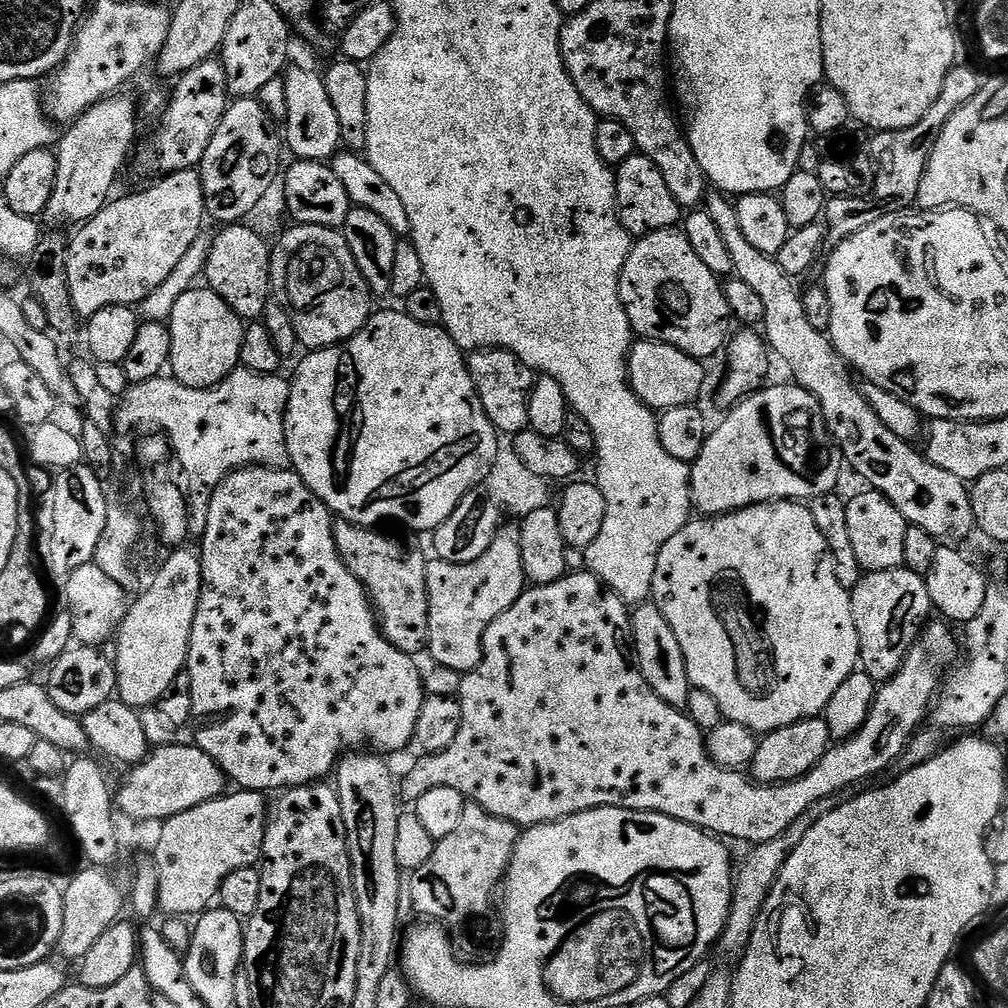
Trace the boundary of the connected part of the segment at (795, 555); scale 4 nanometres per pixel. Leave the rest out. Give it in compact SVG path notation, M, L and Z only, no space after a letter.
M768 500L764 504L728 512L724 516L689 520L688 525L678 530L678 534L674 534L674 538L670 538L670 542L666 542L666 546L662 546L658 554L650 600L658 606L658 610L662 610L666 622L670 622L670 630L674 630L674 638L678 638L678 646L682 646L689 685L706 690L706 694L713 696L718 706L722 706L725 720L738 722L757 734L773 732L782 726L790 726L799 720L821 715L828 707L830 698L834 698L838 686L842 686L842 682L846 682L846 678L850 678L850 674L857 671L860 664L860 643L858 630L854 626L849 589L844 588L842 582L838 582L832 551L828 549L822 530L818 530L818 522L814 522L811 507L804 502Z

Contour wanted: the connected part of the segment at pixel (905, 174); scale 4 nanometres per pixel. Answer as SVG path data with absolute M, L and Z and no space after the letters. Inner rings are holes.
M954 66L946 74L946 82L942 82L942 94L926 110L926 114L914 126L906 130L890 130L875 133L871 138L871 155L876 161L876 181L871 198L867 200L842 200L832 198L825 203L823 219L829 233L836 235L837 241L853 236L862 226L870 226L878 218L887 216L889 212L904 212L916 204L918 190L922 186L922 178L926 174L926 166L930 162L930 154L942 134L948 119L958 111L982 87L982 79L972 68Z

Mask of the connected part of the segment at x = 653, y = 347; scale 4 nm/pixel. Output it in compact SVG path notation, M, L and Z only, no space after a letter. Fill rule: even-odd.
M637 339L628 353L628 383L645 406L653 410L695 405L704 388L704 368L693 356L657 340Z

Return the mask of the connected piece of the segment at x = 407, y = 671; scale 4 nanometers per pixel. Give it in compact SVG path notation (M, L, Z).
M239 468L218 485L210 498L206 530L198 547L200 564L204 569L198 610L194 614L194 630L190 630L186 689L192 696L195 723L200 723L200 728L195 729L196 747L218 762L225 777L231 783L233 780L237 789L272 794L277 790L315 784L331 777L341 755L349 750L367 746L377 754L389 754L402 751L416 739L418 714L422 714L426 699L421 665L416 665L413 657L398 650L382 635L368 591L354 574L350 574L338 554L338 546L332 537L333 527L334 514L308 489L300 475L288 468Z

